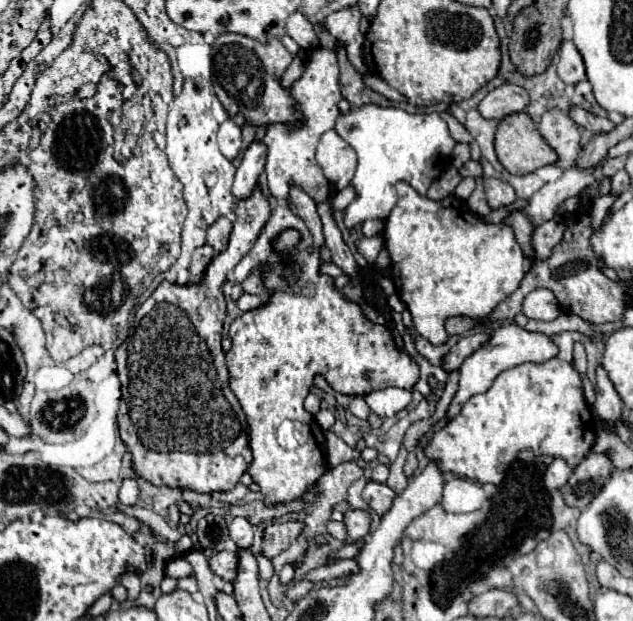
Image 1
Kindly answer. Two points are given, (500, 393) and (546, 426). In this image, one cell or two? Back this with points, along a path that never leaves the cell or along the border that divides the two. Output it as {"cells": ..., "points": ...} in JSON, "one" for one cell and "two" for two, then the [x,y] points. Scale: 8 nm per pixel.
{"cells":"one","points":[[510,410]]}

